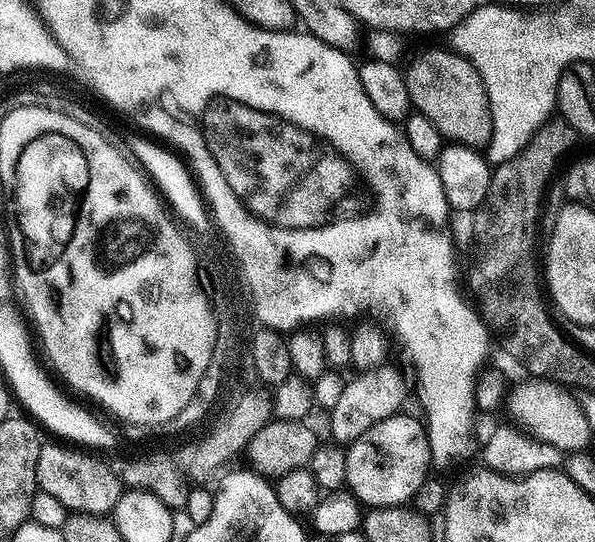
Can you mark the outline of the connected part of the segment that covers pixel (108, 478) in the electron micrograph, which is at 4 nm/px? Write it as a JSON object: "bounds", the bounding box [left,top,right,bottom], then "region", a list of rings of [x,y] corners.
{"bounds":[36,441,124,517],"region":[[[58,441],[43,442],[40,461],[36,461],[38,490],[56,497],[56,500],[60,501],[70,513],[106,517],[113,512],[115,505],[120,501],[124,484],[117,470],[113,471],[108,464],[101,463],[90,455],[93,454],[70,445],[63,445]]]}

